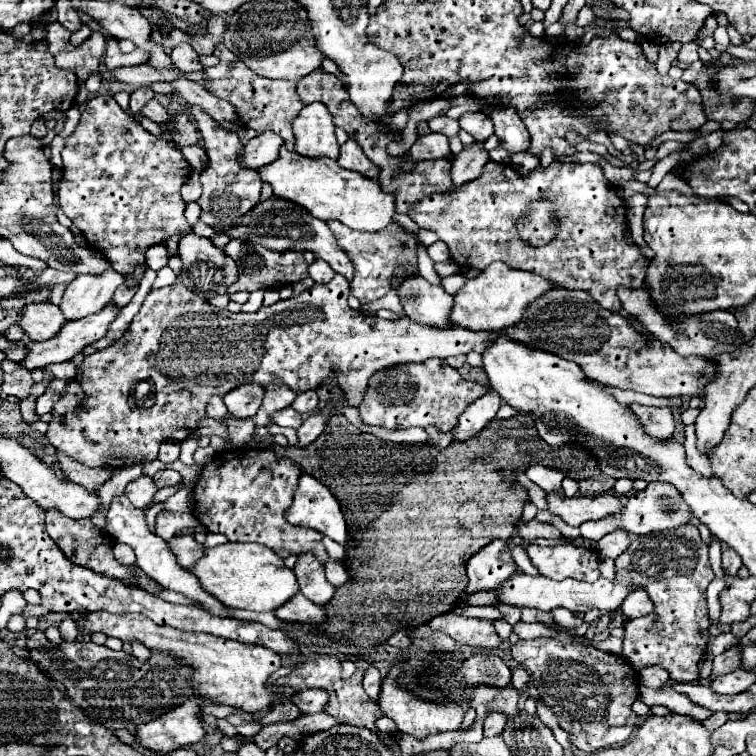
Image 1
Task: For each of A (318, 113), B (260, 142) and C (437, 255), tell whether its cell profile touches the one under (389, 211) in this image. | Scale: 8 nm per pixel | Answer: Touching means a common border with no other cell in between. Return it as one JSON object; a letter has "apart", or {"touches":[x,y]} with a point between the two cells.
{"A":{"touches":[314,156]},"B":{"touches":[272,160]},"C":"apart"}

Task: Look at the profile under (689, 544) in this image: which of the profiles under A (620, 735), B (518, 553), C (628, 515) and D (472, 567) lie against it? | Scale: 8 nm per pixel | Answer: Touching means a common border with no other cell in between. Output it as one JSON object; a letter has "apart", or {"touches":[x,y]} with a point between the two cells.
{"A":{"touches":[628,662]},"B":{"touches":[530,574]},"C":{"touches":[663,530]},"D":{"touches":[505,581]}}

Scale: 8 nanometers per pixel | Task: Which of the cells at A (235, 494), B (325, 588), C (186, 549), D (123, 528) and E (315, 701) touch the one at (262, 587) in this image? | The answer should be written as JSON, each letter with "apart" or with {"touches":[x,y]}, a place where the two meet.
{"A":{"touches":[260,544]},"B":{"touches":[296,579]},"C":{"touches":[199,559]},"D":{"touches":[207,590]},"E":"apart"}

